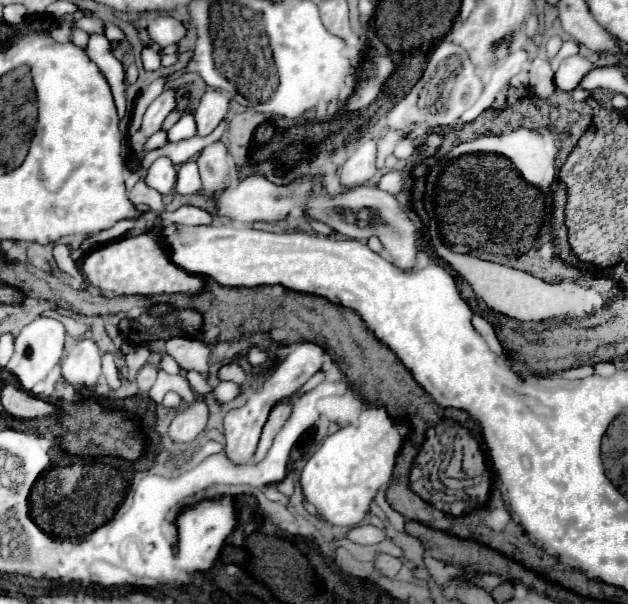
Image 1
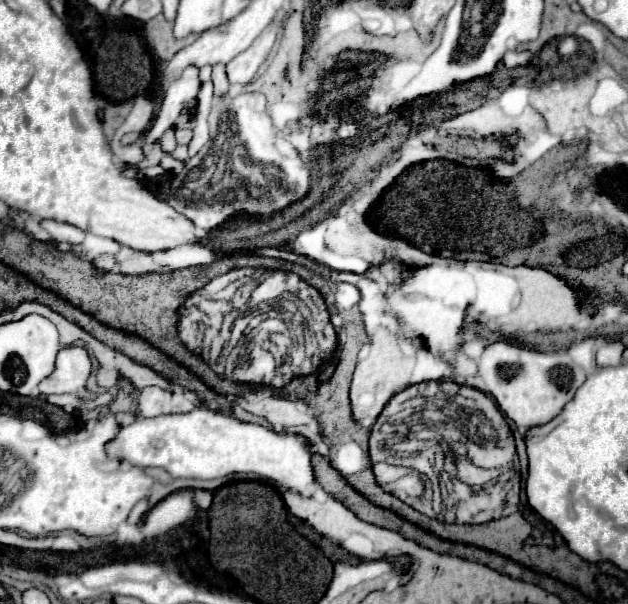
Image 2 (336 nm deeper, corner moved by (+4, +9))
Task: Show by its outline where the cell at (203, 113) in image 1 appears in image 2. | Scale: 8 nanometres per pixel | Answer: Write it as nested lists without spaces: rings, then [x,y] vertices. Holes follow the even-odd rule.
[[[272,21],[270,27],[266,27],[266,31],[252,43],[252,47],[240,55],[236,55],[230,63],[228,63],[228,81],[234,83],[250,83],[252,77],[256,75],[258,67],[266,61],[266,57],[270,55],[270,49],[276,41],[278,29],[280,29],[282,21]]]

